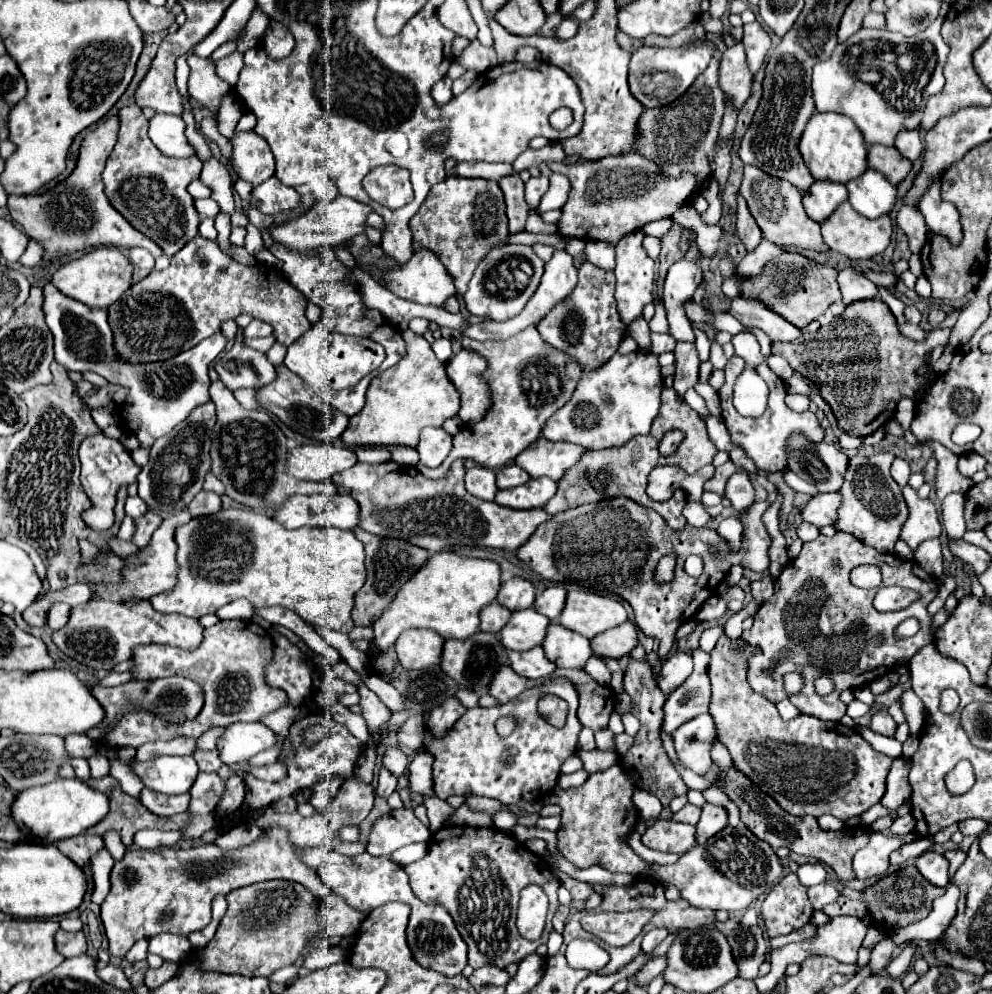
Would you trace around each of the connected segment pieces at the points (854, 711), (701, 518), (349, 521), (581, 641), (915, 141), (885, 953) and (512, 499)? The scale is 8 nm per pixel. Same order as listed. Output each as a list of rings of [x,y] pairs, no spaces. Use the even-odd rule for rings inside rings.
[[[854,699],[847,705],[846,714],[852,719],[861,717],[870,711],[871,707],[857,699]]]
[[[688,501],[686,507],[684,507],[684,517],[688,519],[690,525],[694,527],[706,527],[706,523],[712,519],[710,513],[702,507],[702,503],[694,503],[694,501]]]
[[[298,495],[290,497],[274,519],[286,529],[324,527],[354,529],[360,523],[360,507],[350,495]]]
[[[550,625],[550,633],[542,647],[546,657],[564,669],[584,669],[586,661],[594,655],[586,637],[568,631],[562,625]]]
[[[906,131],[898,135],[896,141],[896,149],[910,161],[916,161],[924,155],[924,145],[920,141],[920,133],[918,131]]]
[[[886,937],[873,948],[871,960],[866,966],[869,967],[872,972],[885,968],[891,961],[893,951],[896,947],[896,944],[889,937]]]
[[[542,477],[542,479],[530,479],[524,485],[504,489],[496,495],[496,503],[510,507],[510,509],[536,509],[544,507],[556,493],[556,483]]]

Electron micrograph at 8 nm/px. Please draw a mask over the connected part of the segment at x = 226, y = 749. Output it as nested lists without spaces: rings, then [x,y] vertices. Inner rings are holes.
[[[234,723],[228,725],[218,741],[220,757],[226,765],[246,763],[250,757],[276,745],[276,733],[264,723]]]

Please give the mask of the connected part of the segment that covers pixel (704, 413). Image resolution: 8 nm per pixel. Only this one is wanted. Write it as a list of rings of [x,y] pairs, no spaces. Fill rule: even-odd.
[[[694,389],[686,395],[686,403],[688,403],[688,405],[690,405],[702,419],[708,419],[710,413],[708,413],[708,409],[706,409],[706,403],[704,403],[704,399],[702,399]]]

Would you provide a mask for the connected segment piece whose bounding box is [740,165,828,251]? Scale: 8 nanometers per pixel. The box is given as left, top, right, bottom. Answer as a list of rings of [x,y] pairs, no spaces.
[[[746,165],[740,195],[746,199],[752,217],[756,219],[758,227],[762,229],[764,239],[768,239],[770,243],[780,245],[780,247],[794,245],[800,249],[828,251],[828,245],[822,241],[820,223],[812,221],[806,215],[806,211],[802,207],[802,191],[796,191],[796,187],[792,183],[778,179],[778,177],[772,177],[768,173],[762,173],[760,169]]]

